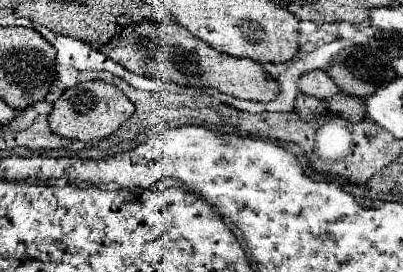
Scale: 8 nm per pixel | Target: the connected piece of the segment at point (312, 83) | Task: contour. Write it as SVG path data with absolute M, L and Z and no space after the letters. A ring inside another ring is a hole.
M309 70L307 74L303 74L303 78L299 78L299 90L303 94L309 96L317 96L321 100L331 98L333 94L339 92L339 88L335 86L335 82L327 76L325 70Z

